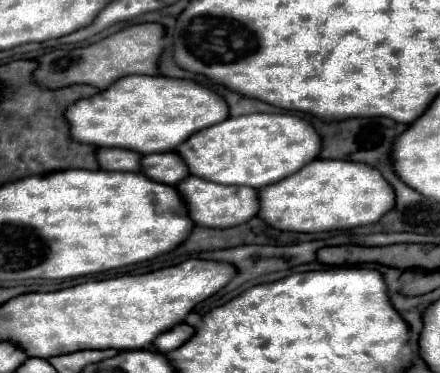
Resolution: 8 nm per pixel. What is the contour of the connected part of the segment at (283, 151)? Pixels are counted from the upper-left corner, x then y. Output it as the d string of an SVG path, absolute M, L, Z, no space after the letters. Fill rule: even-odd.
M252 113L230 117L218 125L198 131L176 149L192 175L222 185L248 185L262 189L294 175L314 161L322 151L322 137L314 125L290 113Z

